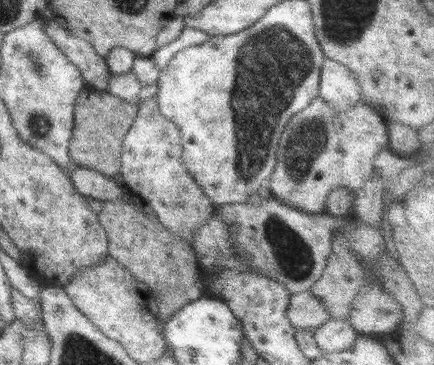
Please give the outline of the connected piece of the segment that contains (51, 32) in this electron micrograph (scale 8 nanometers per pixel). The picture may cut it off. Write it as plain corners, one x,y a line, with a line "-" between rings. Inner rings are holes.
53,19
43,25
43,30
52,43
55,43
60,51
78,67
85,83
106,93
107,83
112,73
105,58
98,55
86,40
71,34
68,29

